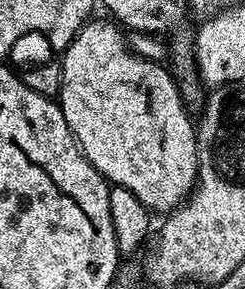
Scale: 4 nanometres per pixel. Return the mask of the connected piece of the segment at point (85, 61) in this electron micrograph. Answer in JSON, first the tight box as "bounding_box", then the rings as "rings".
{"bounding_box":[56,20,198,212],"rings":[[[91,20],[87,22],[82,27],[82,31],[74,37],[72,44],[68,44],[68,48],[61,51],[62,87],[58,89],[56,101],[62,107],[64,120],[68,120],[68,128],[72,128],[72,136],[78,142],[78,147],[82,149],[82,154],[102,173],[107,182],[128,188],[128,192],[132,192],[132,196],[136,196],[136,200],[140,200],[140,204],[144,204],[151,212],[157,212],[157,210],[173,212],[189,198],[190,191],[194,189],[194,183],[198,180],[198,135],[195,123],[192,121],[191,111],[182,101],[182,94],[178,91],[178,84],[174,81],[173,73],[163,63],[149,62],[139,54],[132,53],[129,46],[126,45],[126,34],[123,27],[117,21],[105,21]]]}

